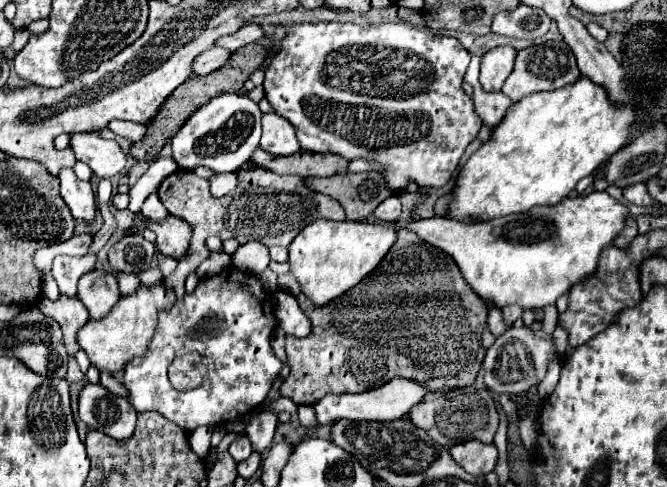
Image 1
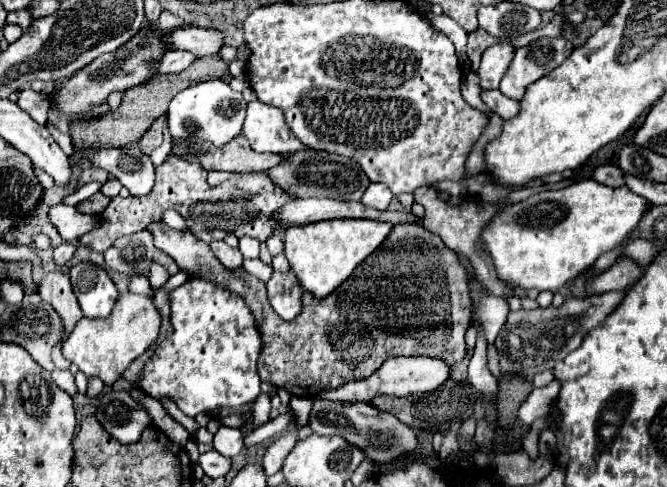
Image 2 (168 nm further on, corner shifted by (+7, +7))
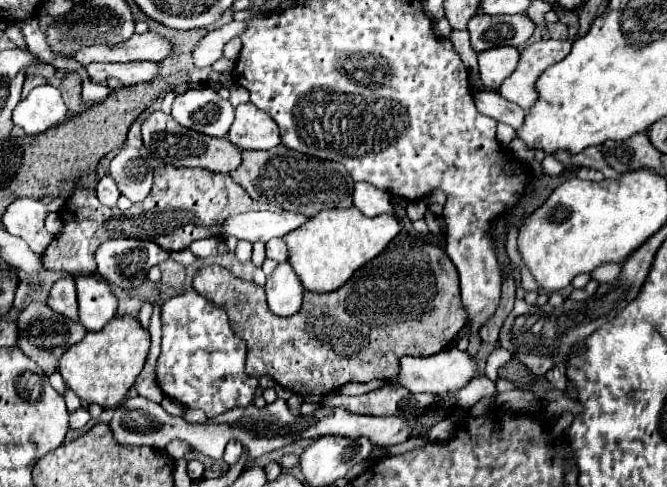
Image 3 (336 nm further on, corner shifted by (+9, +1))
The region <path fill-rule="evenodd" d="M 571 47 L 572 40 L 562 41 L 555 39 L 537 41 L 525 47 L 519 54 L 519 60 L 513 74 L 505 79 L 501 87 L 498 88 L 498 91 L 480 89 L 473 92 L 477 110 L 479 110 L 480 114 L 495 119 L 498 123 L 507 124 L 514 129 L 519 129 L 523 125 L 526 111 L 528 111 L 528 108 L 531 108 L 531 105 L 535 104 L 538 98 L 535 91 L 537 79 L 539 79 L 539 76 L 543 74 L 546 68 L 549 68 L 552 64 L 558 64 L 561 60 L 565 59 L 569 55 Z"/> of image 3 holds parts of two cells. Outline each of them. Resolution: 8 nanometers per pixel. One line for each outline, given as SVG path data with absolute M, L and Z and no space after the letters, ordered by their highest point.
M572 40L537 41L525 47L511 76L498 88L498 94L528 111L537 100L535 83L546 68L565 59L572 47Z
M480 89L475 90L473 95L480 114L493 118L498 123L512 126L514 129L519 129L523 125L526 111L521 106L503 99L498 91Z

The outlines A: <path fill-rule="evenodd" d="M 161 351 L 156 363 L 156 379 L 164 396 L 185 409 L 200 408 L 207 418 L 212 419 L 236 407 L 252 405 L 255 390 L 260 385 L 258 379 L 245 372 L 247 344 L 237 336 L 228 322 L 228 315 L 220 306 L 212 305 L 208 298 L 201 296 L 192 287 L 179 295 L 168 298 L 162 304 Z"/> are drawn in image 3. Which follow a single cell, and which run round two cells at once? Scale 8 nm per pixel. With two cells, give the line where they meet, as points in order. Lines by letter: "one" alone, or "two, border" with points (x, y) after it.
A: one

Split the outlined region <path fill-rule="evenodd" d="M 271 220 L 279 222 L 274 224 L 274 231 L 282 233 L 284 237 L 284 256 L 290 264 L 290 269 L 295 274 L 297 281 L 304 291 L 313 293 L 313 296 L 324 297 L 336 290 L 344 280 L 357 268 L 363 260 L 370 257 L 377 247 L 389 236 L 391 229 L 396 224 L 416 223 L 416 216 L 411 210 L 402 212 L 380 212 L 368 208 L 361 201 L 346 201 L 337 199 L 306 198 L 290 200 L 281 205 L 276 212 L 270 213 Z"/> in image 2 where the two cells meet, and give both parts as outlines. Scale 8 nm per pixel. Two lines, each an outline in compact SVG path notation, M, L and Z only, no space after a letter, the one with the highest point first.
M306 198L290 200L281 205L276 212L270 213L271 220L279 222L274 224L274 231L282 233L292 227L332 220L334 218L369 218L389 222L390 224L416 223L416 216L411 210L402 212L380 212L368 208L361 201L346 201L337 199Z
M369 218L320 220L284 232L284 256L304 291L324 297L336 290L389 236L394 224Z

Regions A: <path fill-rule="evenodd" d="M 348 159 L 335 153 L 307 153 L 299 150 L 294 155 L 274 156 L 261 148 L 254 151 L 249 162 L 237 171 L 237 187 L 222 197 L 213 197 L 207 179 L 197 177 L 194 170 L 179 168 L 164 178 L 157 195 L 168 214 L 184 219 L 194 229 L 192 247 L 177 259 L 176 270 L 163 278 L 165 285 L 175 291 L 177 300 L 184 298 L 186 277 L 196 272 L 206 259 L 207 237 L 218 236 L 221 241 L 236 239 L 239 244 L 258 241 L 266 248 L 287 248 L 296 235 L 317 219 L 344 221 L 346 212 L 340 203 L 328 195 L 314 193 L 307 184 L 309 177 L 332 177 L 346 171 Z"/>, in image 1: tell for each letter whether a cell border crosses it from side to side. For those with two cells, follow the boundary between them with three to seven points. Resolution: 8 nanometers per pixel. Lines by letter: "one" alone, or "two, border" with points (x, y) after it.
A: two, border (249, 162), (280, 174), (298, 174), (306, 178)

